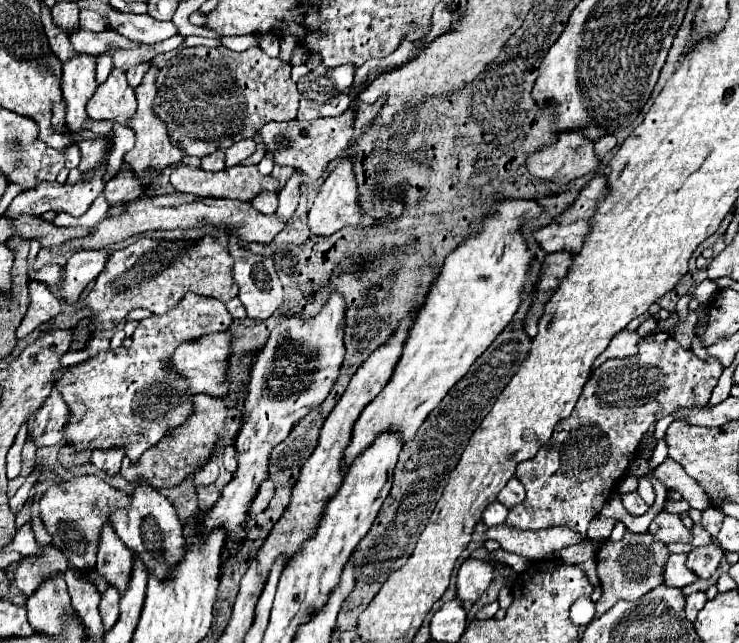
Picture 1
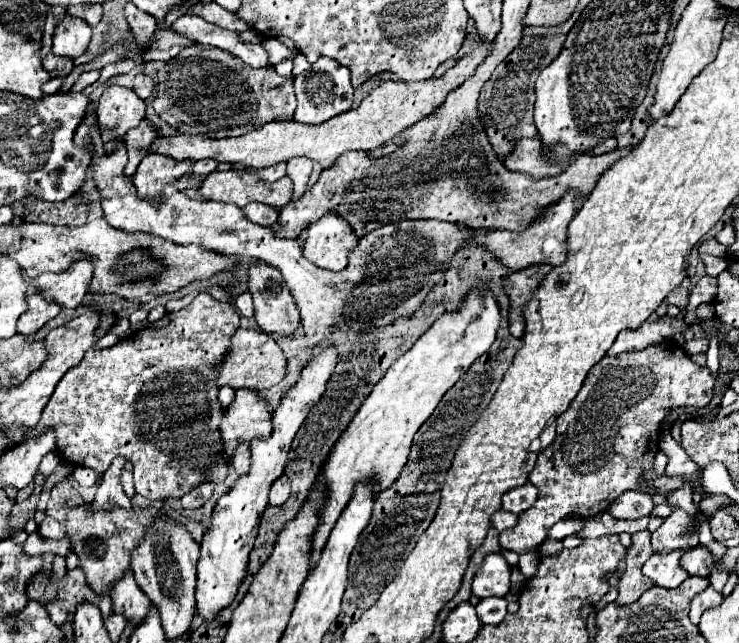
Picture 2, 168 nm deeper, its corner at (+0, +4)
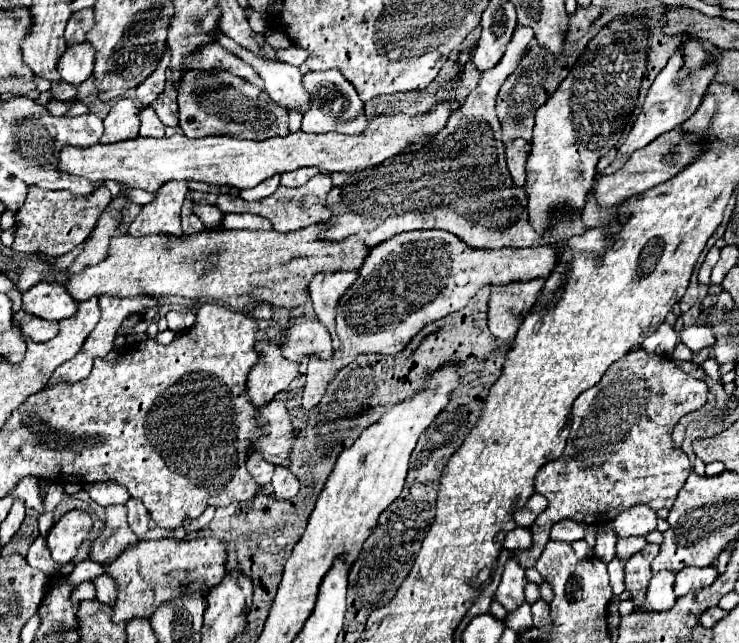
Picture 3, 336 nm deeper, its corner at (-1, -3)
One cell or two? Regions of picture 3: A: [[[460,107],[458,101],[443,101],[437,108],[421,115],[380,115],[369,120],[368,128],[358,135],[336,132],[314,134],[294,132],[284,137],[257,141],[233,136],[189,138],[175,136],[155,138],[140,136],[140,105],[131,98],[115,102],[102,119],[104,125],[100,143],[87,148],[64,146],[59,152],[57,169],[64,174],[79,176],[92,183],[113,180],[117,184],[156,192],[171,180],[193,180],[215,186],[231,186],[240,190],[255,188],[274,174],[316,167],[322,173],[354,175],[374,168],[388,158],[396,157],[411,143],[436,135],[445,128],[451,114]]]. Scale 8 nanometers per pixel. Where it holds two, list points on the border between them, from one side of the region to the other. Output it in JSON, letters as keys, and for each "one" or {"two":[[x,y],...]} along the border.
{"A":{"two":[[139,136],[110,143],[99,143]]}}

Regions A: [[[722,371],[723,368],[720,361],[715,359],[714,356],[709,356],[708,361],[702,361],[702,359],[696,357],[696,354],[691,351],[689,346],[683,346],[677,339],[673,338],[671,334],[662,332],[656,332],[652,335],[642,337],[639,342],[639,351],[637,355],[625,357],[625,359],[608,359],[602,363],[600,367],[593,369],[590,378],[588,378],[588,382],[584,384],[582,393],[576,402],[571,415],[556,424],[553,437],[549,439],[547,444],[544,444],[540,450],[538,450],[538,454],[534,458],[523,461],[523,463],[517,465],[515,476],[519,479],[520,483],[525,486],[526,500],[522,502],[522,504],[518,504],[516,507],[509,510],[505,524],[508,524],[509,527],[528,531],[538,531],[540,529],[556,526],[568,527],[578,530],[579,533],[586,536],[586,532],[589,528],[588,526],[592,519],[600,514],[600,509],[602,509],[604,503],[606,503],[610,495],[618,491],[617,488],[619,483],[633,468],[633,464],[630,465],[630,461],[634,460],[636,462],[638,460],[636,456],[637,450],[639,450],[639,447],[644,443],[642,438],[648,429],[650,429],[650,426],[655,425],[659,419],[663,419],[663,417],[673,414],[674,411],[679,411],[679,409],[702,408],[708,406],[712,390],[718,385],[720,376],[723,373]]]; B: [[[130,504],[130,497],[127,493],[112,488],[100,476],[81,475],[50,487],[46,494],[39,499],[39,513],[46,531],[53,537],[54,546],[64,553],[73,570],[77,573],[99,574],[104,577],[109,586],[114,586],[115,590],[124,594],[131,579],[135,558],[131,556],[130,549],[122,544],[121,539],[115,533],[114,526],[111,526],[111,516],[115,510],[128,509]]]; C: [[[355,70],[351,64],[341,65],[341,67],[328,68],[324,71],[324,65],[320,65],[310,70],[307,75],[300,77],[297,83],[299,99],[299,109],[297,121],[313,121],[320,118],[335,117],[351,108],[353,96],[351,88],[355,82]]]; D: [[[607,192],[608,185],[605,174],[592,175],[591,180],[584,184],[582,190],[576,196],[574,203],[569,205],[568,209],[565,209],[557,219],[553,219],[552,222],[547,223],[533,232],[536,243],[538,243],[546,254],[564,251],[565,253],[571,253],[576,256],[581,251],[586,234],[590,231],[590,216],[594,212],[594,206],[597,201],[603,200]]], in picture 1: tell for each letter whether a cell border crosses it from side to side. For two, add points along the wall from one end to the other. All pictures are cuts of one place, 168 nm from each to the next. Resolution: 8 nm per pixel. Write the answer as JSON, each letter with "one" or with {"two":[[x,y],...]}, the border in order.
{"A":"one","B":{"two":[[110,524],[108,523],[101,530],[94,572]]},"C":"one","D":"one"}

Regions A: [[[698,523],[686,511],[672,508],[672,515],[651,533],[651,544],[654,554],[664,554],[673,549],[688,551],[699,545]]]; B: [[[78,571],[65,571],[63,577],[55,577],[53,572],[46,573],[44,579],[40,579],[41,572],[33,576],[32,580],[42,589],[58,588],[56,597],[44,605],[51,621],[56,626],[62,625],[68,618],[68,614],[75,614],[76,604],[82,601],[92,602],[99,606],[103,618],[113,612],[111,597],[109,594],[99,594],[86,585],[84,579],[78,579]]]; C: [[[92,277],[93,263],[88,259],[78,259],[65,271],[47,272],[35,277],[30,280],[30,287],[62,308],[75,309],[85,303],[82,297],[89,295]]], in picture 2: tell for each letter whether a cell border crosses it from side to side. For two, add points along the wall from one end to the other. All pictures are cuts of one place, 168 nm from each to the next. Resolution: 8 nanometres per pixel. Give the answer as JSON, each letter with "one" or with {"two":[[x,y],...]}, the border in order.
{"A":"one","B":"one","C":"one"}

